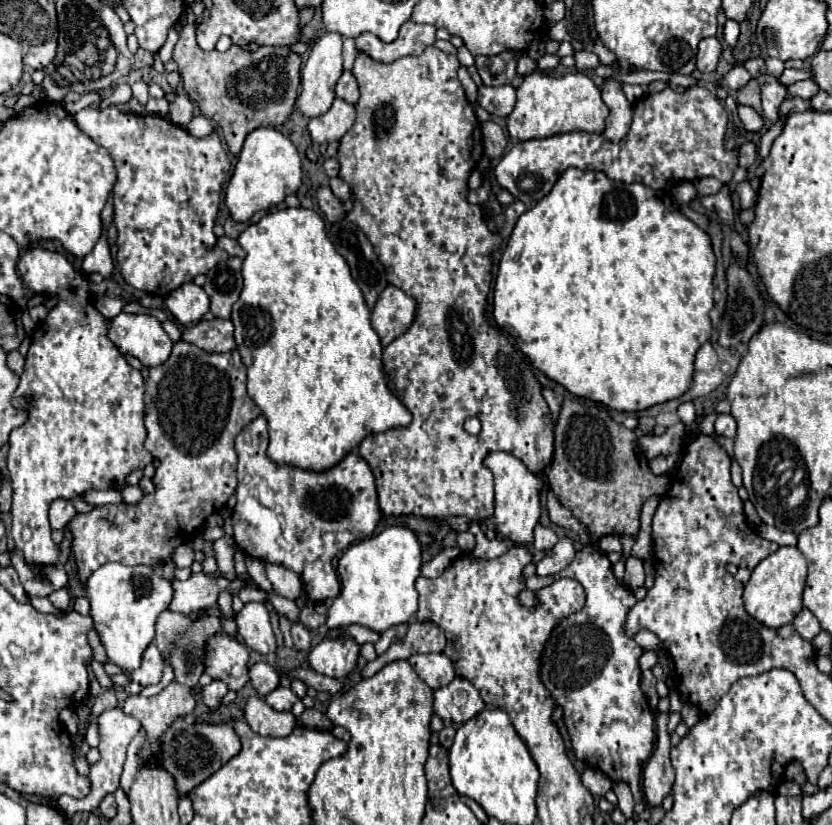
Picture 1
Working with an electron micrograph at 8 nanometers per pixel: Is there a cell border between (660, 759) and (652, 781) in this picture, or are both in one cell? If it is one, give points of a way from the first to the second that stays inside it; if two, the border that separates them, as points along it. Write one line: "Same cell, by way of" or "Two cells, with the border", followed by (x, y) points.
Same cell, by way of (658, 770)

